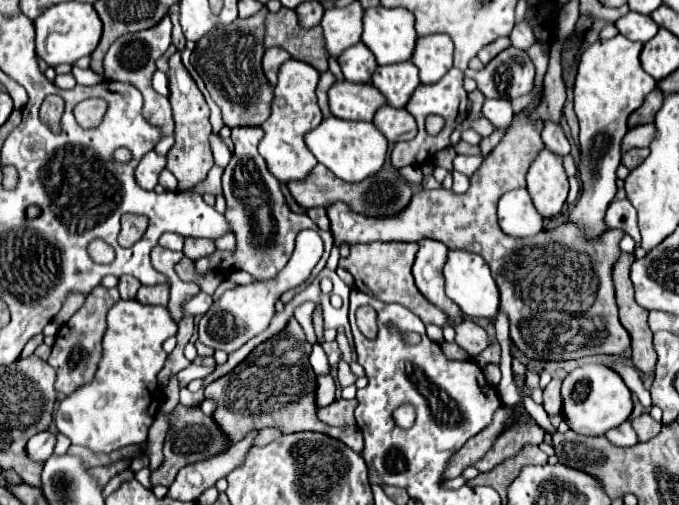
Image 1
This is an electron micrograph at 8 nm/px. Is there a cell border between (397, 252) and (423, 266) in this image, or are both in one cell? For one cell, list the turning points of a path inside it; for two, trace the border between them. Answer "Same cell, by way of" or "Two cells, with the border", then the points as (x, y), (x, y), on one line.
Two cells, with the border (418, 242), (419, 249), (412, 267), (412, 275), (414, 276), (416, 287), (418, 287), (420, 293), (430, 303), (444, 311), (452, 323)

